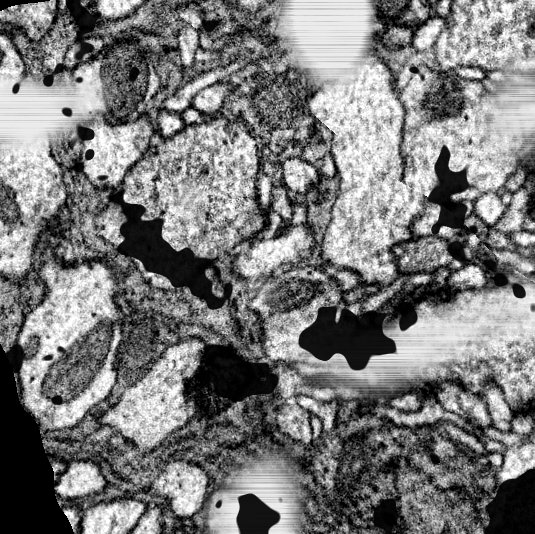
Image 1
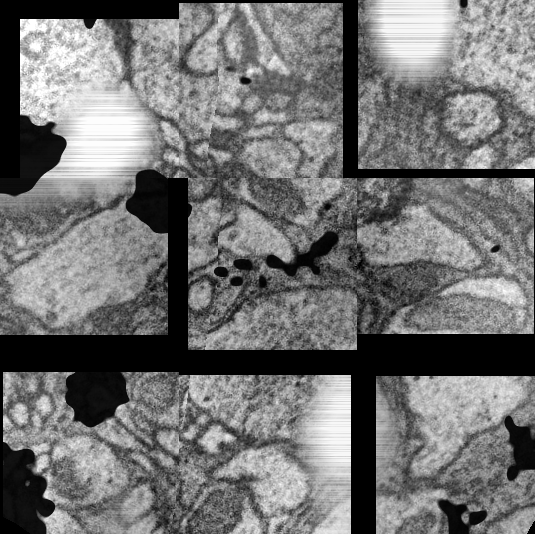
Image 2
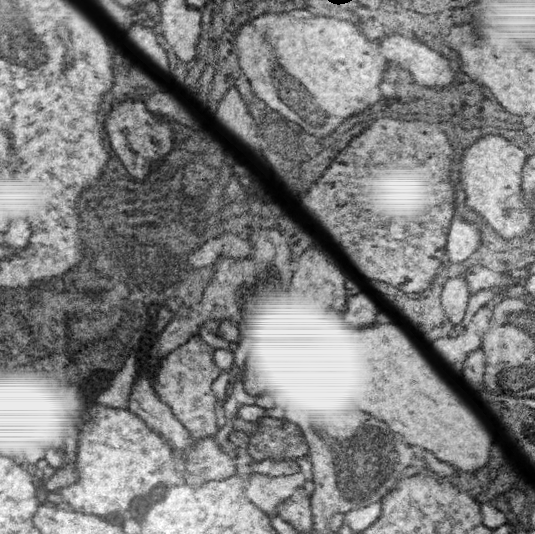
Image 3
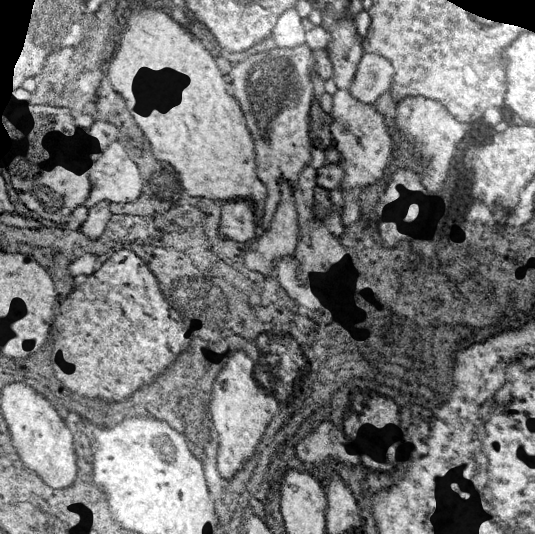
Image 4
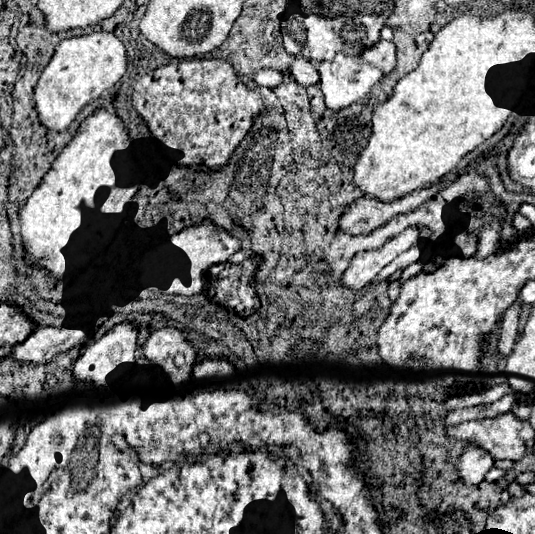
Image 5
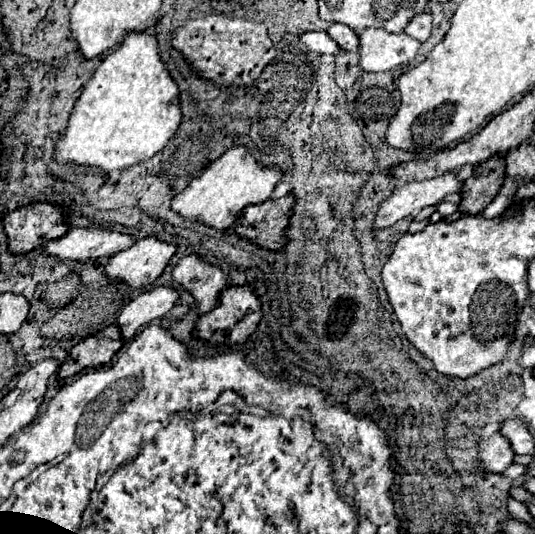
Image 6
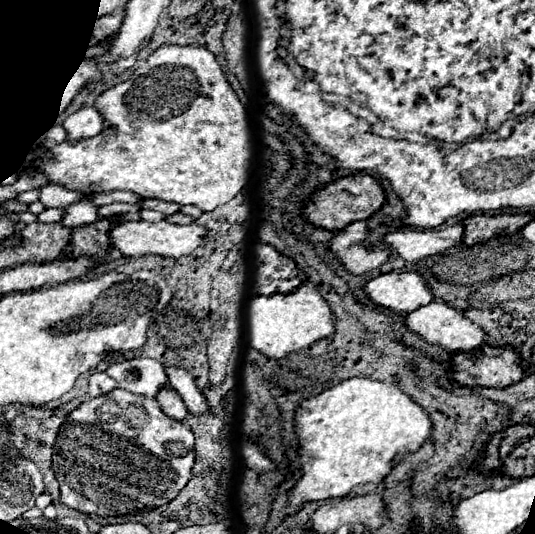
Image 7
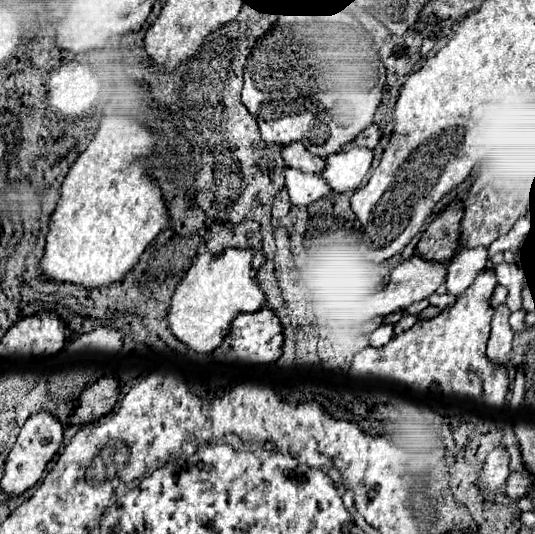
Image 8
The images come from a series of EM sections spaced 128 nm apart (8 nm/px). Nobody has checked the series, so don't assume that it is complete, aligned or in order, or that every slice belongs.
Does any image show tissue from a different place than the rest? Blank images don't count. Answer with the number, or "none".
none

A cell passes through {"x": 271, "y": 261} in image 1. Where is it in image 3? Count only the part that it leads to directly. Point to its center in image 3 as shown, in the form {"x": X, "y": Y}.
{"x": 313, "y": 289}

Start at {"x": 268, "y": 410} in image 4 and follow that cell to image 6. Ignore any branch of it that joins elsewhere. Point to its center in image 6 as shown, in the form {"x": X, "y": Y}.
{"x": 235, "y": 180}

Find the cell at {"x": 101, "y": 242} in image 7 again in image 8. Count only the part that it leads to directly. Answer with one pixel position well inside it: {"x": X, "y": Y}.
{"x": 440, "y": 240}

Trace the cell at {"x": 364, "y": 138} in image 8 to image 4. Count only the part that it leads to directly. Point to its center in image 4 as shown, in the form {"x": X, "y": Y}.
{"x": 102, "y": 134}

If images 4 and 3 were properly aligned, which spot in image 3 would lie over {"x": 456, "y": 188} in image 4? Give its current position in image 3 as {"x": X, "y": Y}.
{"x": 147, "y": 427}

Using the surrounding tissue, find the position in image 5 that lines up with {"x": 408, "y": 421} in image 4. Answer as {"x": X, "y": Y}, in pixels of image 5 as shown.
{"x": 200, "y": 404}

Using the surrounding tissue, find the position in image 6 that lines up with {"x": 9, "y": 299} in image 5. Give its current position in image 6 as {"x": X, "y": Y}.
{"x": 22, "y": 214}

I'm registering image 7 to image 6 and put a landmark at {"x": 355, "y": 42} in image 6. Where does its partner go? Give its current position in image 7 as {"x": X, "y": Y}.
{"x": 176, "y": 403}

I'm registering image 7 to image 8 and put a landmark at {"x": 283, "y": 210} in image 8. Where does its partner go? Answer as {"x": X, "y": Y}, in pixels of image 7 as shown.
{"x": 201, "y": 362}

